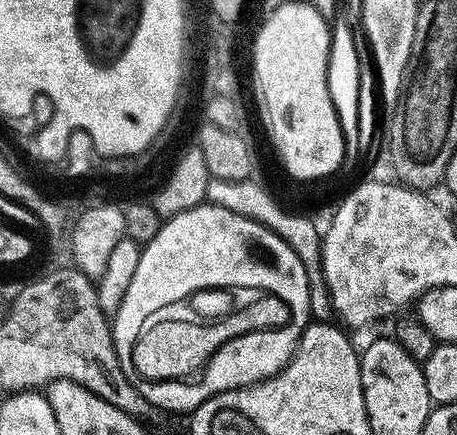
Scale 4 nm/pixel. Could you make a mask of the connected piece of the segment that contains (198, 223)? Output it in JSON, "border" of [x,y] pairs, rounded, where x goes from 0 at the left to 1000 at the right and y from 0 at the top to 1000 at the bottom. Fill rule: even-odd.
{"border":[[[449,462],[433,476],[365,501],[350,536],[341,536],[341,545],[333,545],[333,554],[311,568],[306,609],[298,609],[298,628],[280,653],[280,674],[271,674],[263,710],[254,710],[245,726],[249,802],[271,864],[306,906],[354,945],[425,949],[442,924],[466,908],[591,871],[617,853],[628,834],[604,825],[600,816],[586,816],[591,802],[604,802],[608,793],[597,756],[543,756],[508,770],[521,779],[495,779],[490,793],[481,793],[477,807],[442,844],[438,867],[422,874],[427,880],[418,885],[409,917],[361,917],[346,908],[357,876],[315,876],[289,853],[284,798],[315,738],[328,738],[333,747],[363,747],[372,733],[389,729],[398,738],[431,745],[429,733],[420,733],[411,720],[411,697],[433,674],[503,674],[503,692],[516,692],[525,674],[543,683],[547,697],[565,697],[565,678],[595,687],[608,674],[643,710],[643,747],[621,766],[630,775],[617,775],[613,793],[626,798],[635,789],[630,779],[639,779],[635,770],[659,761],[648,747],[681,740],[674,634],[663,602],[595,526],[573,531],[578,520],[505,480]]]}

